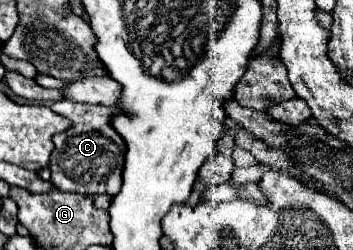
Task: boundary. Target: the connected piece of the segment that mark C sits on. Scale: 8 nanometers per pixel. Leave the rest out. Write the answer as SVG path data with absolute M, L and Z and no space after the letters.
M60 99L51 109L70 119L74 125L66 133L54 135L54 153L50 157L52 181L60 191L72 191L82 195L116 195L122 183L122 167L126 155L124 139L110 125L110 109L102 105L86 105L74 103L68 99Z

